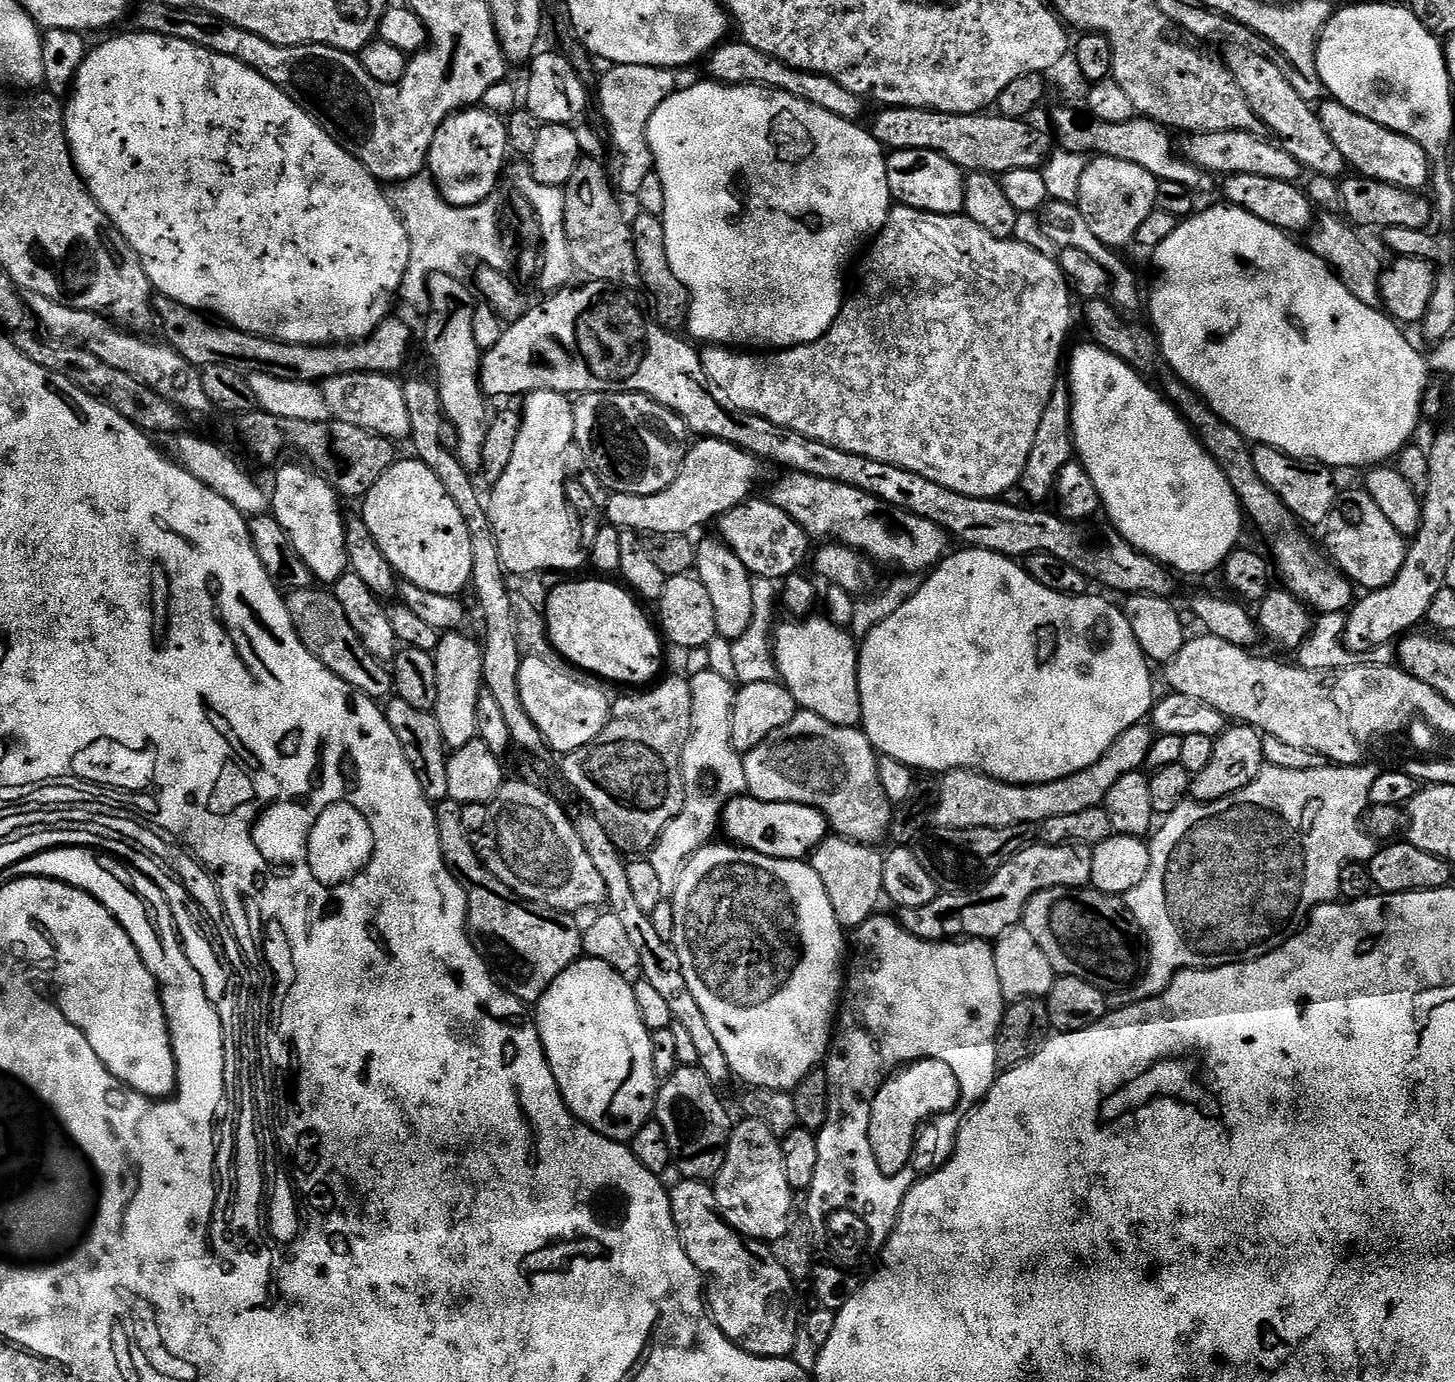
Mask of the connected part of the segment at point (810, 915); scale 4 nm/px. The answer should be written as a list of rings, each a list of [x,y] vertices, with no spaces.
[[[712,842],[707,847],[699,849],[681,870],[677,890],[670,899],[675,924],[670,943],[678,954],[682,978],[686,978],[690,994],[694,994],[702,1014],[706,1014],[706,1022],[710,1022],[710,1030],[714,1030],[714,1038],[718,1038],[722,1054],[726,1054],[726,1062],[732,1067],[733,1077],[741,1076],[748,1086],[756,1090],[794,1090],[808,1074],[817,1071],[825,1063],[834,1039],[834,1017],[842,1003],[846,983],[846,932],[841,928],[838,918],[834,918],[834,906],[830,906],[826,886],[822,886],[822,878],[818,878],[811,863],[804,860],[770,858],[728,842],[723,843]]]

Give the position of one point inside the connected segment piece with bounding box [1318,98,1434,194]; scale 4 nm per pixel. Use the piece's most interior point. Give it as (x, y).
(1376, 152)

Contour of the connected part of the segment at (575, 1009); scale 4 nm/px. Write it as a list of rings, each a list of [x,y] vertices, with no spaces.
[[[581,958],[577,960],[575,964],[571,964],[562,974],[558,974],[558,978],[554,978],[554,982],[545,990],[543,996],[540,997],[538,1003],[535,1005],[534,1019],[536,1029],[540,1035],[540,1041],[544,1047],[544,1053],[548,1059],[548,1065],[554,1074],[554,1078],[558,1082],[558,1090],[562,1094],[566,1106],[572,1111],[573,1116],[575,1116],[581,1124],[584,1124],[587,1128],[592,1128],[606,1138],[619,1140],[621,1142],[630,1142],[638,1134],[638,1130],[642,1130],[642,1126],[646,1126],[653,1119],[656,1110],[658,1081],[656,1071],[654,1070],[652,1032],[648,1030],[646,1022],[643,1021],[642,1014],[639,1012],[633,985],[629,983],[629,981],[626,982],[624,980],[627,979],[625,979],[621,973],[614,971],[610,966],[606,966],[606,962],[598,962],[591,958]]]

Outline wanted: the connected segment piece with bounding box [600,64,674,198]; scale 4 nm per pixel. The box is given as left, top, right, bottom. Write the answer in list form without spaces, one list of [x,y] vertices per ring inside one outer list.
[[[614,64],[611,65],[607,69],[609,72],[605,74],[604,77],[600,80],[600,108],[604,111],[604,120],[608,123],[608,132],[612,135],[612,140],[616,143],[616,152],[620,155],[620,160],[624,163],[624,168],[620,168],[617,172],[614,172],[614,184],[617,189],[625,197],[628,195],[628,198],[635,197],[636,191],[641,188],[642,181],[646,179],[646,174],[650,174],[654,171],[654,165],[652,162],[652,151],[650,150],[650,146],[648,145],[648,123],[650,122],[650,118],[654,114],[654,110],[658,110],[658,106],[662,106],[662,102],[665,100],[667,96],[672,95],[674,88],[673,85],[668,85],[668,76],[670,76],[669,69],[667,68],[655,68],[654,66],[638,66],[637,64]]]

